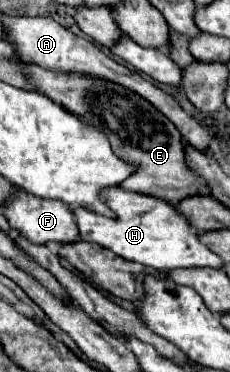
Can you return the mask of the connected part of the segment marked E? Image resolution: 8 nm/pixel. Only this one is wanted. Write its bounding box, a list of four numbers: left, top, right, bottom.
[23,63,211,203]

